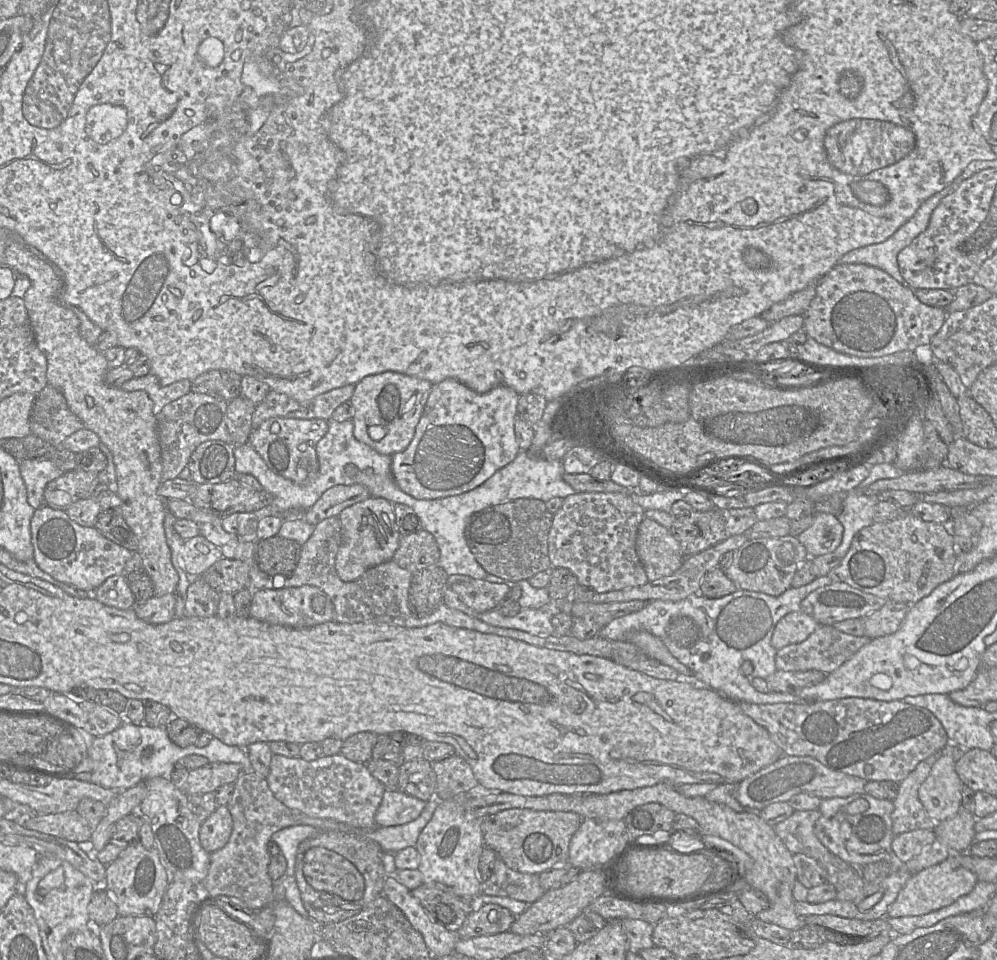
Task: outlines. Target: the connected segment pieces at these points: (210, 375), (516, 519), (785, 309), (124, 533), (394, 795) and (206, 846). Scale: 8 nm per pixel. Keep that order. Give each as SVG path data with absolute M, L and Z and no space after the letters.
M210 370L190 381L191 391L207 394L227 403L241 395L241 376L228 370Z
M518 498L473 513L466 523L464 536L471 553L487 573L518 582L541 571L551 571L548 534L552 519L542 500Z
M813 283L785 300L772 305L760 317L770 324L790 315L803 315L816 295L817 284Z
M119 510L101 511L94 527L105 538L132 552L136 552L137 540Z
M386 789L375 814L377 827L407 824L424 810L426 802L408 796L400 790Z
M218 805L215 811L201 823L200 844L205 851L213 853L223 848L232 833L233 822L227 806Z

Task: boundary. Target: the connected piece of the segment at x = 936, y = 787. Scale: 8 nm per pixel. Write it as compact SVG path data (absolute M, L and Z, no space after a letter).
M950 743L942 749L928 777L919 787L918 798L927 815L936 823L953 817L961 809L961 791L964 785L955 770L955 763L961 750L966 749L960 749L958 746Z

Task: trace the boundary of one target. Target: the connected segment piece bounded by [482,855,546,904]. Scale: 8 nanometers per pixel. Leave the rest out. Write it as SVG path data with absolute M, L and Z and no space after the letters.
M498 855L494 873L482 882L482 895L508 897L527 904L535 902L545 892L539 875L514 871Z

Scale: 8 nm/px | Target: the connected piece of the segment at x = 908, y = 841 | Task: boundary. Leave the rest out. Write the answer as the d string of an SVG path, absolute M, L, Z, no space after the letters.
M918 829L899 834L891 843L892 856L897 863L905 864L935 840L934 830Z

